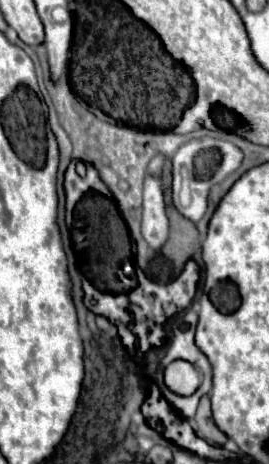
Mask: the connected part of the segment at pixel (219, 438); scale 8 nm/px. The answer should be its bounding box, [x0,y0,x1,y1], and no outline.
[195,396,227,446]

